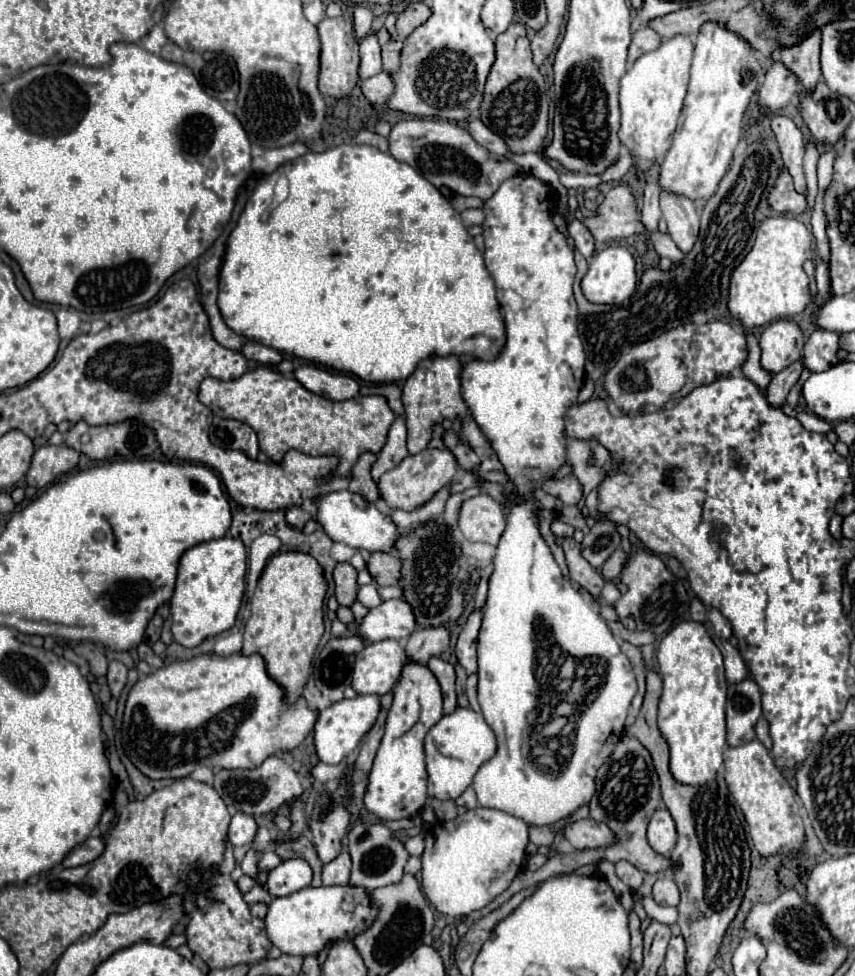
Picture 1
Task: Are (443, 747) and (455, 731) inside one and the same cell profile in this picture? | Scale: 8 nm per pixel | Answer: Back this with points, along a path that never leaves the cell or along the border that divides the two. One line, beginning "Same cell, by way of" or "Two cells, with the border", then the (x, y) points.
Same cell, by way of (444, 750)

